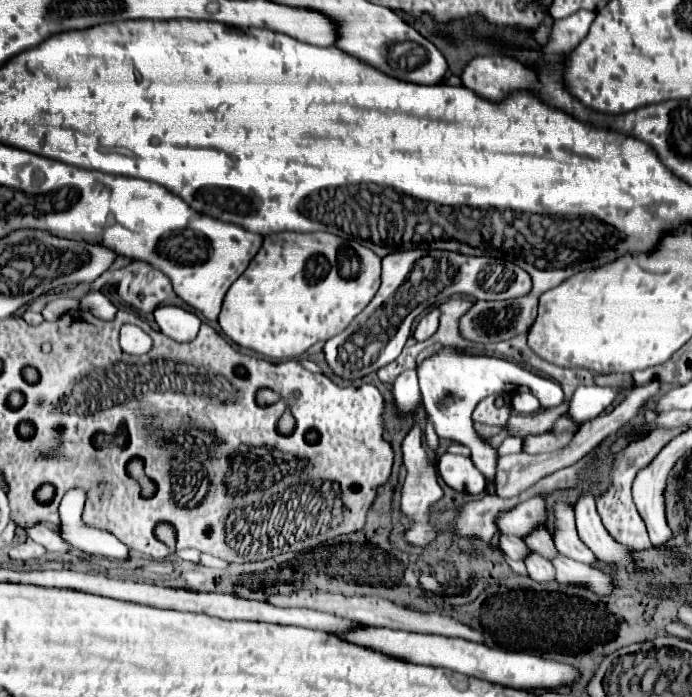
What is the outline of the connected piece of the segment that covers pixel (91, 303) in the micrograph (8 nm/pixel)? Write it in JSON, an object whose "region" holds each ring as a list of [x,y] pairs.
{"region":[[[88,294],[82,298],[82,308],[90,310],[96,318],[102,320],[112,320],[116,314],[116,308],[112,306],[112,302],[108,302],[102,294]]]}

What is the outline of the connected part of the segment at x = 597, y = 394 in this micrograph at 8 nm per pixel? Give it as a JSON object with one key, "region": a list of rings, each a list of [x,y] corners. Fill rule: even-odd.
{"region":[[[580,386],[568,402],[568,416],[580,426],[588,420],[600,416],[618,396],[620,388],[600,388],[600,386]]]}

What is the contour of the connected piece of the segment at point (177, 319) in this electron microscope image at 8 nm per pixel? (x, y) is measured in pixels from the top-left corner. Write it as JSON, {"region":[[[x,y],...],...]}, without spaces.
{"region":[[[160,306],[154,312],[156,324],[160,330],[174,338],[176,342],[190,342],[196,338],[200,328],[200,318],[194,312],[188,312],[178,306]]]}

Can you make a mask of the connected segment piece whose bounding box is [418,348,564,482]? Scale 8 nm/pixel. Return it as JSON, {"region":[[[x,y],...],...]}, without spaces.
{"region":[[[442,348],[438,354],[434,354],[432,358],[424,360],[418,366],[418,378],[420,378],[420,390],[422,390],[422,400],[424,400],[424,408],[426,408],[426,416],[428,420],[434,424],[434,430],[440,438],[448,438],[448,440],[456,440],[464,446],[470,448],[472,452],[472,460],[474,464],[484,472],[484,476],[494,482],[496,480],[496,464],[498,464],[498,452],[496,448],[474,430],[472,424],[472,412],[476,408],[476,404],[488,396],[494,394],[502,394],[508,392],[508,384],[510,386],[520,386],[520,388],[528,388],[542,404],[542,408],[556,408],[564,402],[564,394],[560,384],[552,382],[550,378],[538,376],[530,370],[520,368],[514,362],[502,360],[502,358],[492,358],[492,356],[466,356],[466,354],[458,354],[454,348]]]}

